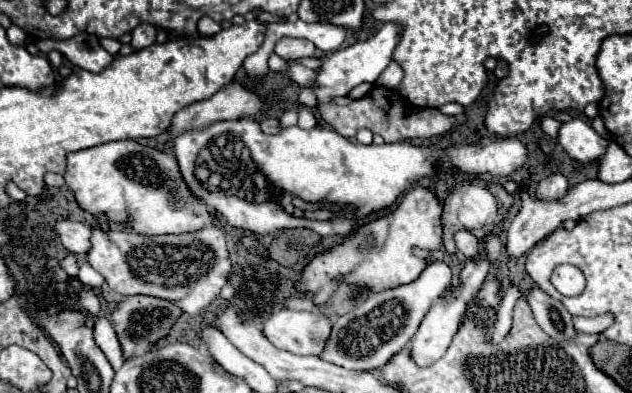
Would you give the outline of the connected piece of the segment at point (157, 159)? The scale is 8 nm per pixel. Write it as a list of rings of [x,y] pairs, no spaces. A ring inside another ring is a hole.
[[[111,141],[107,145],[69,153],[65,183],[75,193],[79,207],[91,213],[98,223],[103,219],[107,223],[128,223],[141,235],[193,233],[215,221],[209,205],[199,201],[189,187],[185,187],[177,159],[171,153],[137,141]]]

